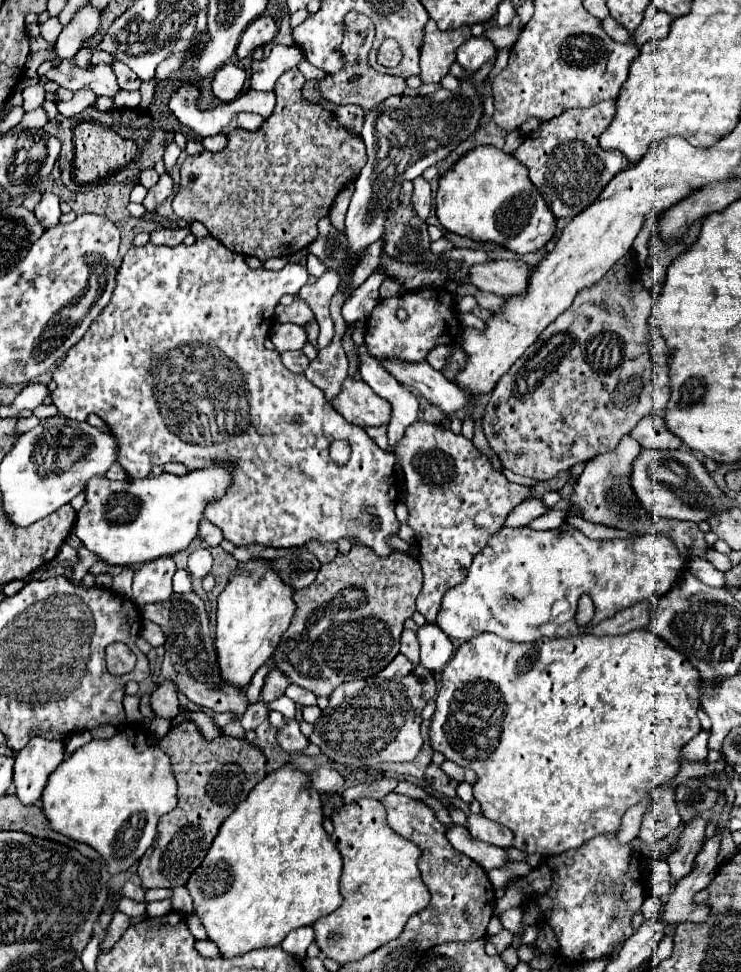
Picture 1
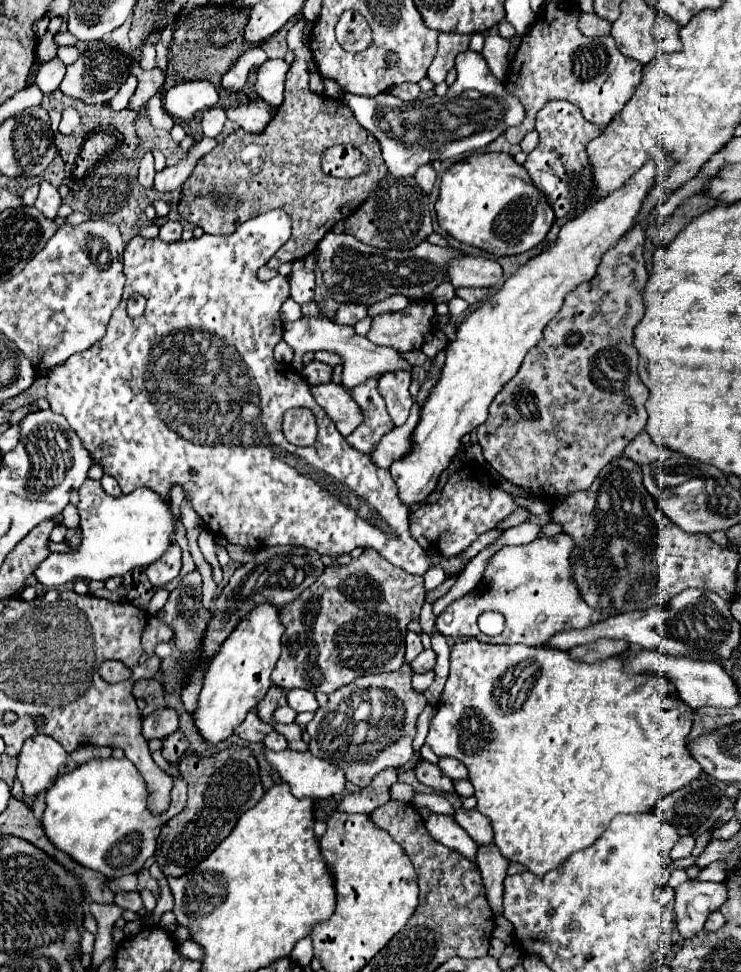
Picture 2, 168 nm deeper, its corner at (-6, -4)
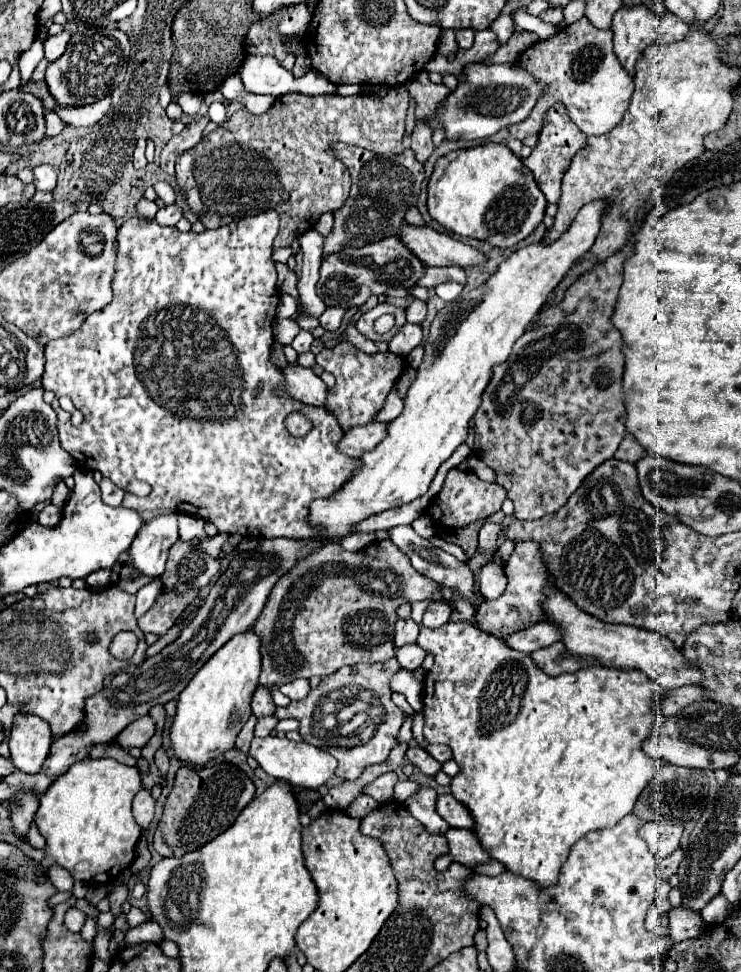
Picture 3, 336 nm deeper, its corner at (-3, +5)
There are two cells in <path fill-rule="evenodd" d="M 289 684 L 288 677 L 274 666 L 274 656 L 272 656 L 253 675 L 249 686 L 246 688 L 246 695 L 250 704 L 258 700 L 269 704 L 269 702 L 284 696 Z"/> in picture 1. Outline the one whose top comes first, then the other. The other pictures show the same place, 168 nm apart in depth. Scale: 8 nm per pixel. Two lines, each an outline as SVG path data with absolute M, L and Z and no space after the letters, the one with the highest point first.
M274 656L270 657L251 678L251 682L246 688L246 695L250 704L260 700L264 677L270 672L272 666L274 666Z
M272 666L270 672L264 677L264 684L260 693L260 700L273 702L284 696L290 680L276 666Z

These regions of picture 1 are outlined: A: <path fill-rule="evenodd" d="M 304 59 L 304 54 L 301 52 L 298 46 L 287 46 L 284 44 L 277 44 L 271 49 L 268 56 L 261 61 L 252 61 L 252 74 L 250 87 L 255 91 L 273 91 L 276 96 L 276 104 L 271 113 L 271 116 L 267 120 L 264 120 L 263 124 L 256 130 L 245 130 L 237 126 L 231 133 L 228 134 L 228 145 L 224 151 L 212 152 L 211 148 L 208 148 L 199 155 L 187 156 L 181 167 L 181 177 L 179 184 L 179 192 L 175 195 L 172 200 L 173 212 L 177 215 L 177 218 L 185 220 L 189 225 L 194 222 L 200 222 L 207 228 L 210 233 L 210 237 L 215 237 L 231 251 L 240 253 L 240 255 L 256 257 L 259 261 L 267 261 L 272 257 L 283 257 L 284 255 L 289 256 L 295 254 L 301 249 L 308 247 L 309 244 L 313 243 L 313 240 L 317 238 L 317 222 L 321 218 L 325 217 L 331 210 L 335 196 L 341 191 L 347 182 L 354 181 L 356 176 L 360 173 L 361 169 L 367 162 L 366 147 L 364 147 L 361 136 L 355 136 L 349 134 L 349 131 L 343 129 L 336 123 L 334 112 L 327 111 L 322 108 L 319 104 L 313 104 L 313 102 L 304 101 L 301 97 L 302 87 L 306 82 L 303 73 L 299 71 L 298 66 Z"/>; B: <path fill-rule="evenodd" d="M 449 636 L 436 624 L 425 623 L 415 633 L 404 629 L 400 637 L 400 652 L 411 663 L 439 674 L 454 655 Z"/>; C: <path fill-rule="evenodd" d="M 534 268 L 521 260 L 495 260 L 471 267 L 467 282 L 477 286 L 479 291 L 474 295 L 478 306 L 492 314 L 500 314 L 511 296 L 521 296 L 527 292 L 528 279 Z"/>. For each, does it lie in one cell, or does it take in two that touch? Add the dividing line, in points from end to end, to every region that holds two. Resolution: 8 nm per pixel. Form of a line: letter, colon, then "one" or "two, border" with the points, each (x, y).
A: two, border (297, 67), (289, 68), (274, 83), (273, 90)
B: two, border (416, 633), (419, 648), (420, 663)
C: two, border (479, 290), (500, 295), (505, 300)

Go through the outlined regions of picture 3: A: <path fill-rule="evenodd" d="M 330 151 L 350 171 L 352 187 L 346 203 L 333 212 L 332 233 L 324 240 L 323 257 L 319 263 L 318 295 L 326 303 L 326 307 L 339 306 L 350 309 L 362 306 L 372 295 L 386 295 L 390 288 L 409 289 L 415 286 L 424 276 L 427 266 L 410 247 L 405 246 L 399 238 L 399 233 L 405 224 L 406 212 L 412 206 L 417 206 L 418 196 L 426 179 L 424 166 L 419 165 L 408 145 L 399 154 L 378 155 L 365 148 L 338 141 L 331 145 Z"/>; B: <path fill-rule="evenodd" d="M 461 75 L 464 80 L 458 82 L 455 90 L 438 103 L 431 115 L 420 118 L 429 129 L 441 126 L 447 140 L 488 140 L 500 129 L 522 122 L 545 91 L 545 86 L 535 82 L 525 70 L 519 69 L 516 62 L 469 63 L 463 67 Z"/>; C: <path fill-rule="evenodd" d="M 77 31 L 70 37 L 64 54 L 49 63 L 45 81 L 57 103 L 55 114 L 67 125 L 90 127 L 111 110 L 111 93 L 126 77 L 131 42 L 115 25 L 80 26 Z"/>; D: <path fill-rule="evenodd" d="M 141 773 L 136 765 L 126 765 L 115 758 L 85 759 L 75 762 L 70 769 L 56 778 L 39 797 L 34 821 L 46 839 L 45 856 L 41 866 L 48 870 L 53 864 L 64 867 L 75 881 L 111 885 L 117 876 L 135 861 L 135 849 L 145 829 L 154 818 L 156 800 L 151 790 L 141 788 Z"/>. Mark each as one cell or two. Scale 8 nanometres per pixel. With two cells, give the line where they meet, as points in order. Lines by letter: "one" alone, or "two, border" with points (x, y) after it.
A: two, border (398, 235), (390, 235), (361, 246), (342, 246), (338, 250), (323, 255)
B: one
C: two, border (110, 95), (96, 99), (92, 103), (57, 107)
D: two, border (141, 788), (133, 796), (132, 814), (135, 822), (143, 830)

